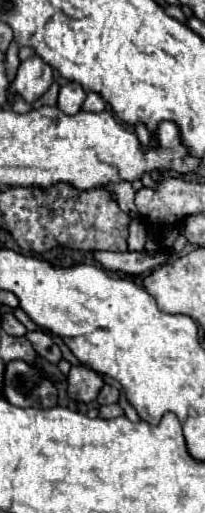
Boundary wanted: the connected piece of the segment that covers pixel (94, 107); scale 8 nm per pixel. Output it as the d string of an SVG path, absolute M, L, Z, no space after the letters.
M88 93L86 101L82 105L82 109L90 111L90 113L100 113L100 111L104 111L104 107L106 107L106 103L104 103L104 99L98 93Z

